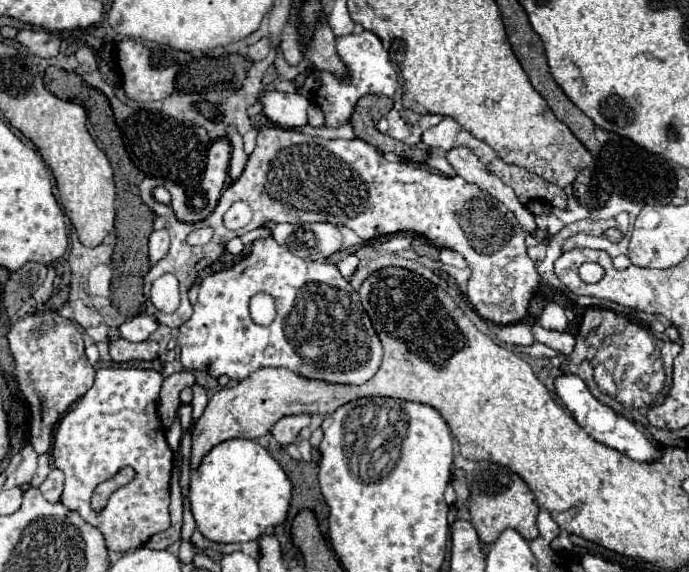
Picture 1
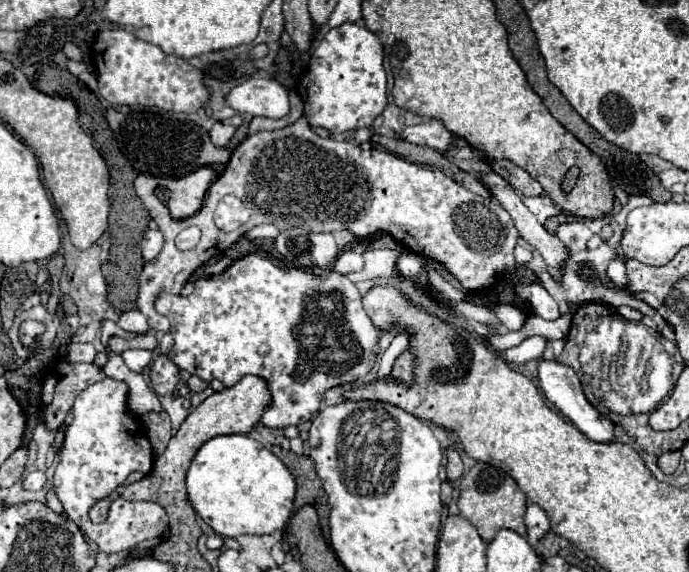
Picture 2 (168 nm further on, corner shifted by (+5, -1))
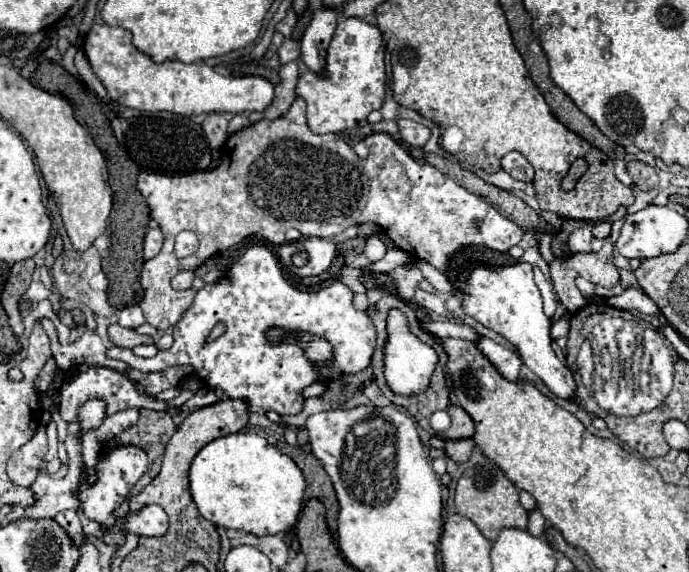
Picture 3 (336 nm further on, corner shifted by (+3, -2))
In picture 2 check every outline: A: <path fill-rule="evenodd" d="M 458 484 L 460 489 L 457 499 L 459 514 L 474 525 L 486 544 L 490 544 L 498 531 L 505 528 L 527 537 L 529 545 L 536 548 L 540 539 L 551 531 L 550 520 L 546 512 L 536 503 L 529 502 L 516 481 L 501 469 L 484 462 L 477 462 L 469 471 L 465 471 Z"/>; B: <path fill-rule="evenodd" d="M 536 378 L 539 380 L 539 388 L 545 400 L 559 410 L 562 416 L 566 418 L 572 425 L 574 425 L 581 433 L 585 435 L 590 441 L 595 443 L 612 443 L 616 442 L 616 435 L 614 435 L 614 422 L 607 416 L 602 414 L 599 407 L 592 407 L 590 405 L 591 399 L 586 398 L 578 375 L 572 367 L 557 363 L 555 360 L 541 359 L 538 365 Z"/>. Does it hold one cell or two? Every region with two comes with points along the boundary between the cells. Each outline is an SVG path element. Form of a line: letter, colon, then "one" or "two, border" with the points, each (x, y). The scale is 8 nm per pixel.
A: two, border (528, 501), (523, 516), (527, 536)
B: one

